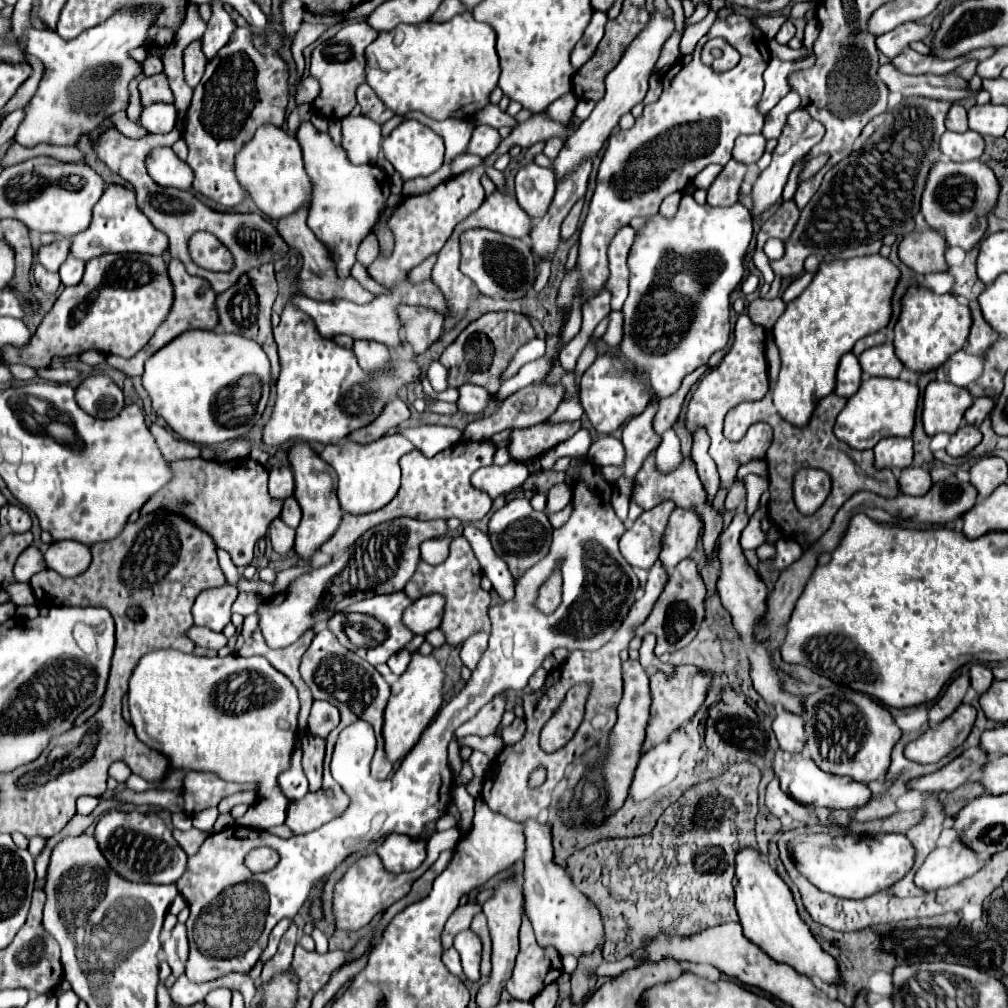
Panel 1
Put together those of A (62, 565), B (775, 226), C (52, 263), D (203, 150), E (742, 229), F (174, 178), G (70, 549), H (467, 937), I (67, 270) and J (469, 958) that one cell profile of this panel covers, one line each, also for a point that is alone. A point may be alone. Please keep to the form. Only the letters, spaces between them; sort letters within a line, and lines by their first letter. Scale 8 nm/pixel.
A G
B
C
D
E
F
H J
I

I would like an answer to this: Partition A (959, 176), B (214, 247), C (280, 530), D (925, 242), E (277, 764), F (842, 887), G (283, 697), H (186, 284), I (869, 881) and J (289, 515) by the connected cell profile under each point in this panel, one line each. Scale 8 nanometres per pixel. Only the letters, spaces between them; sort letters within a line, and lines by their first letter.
A
B
C
D
E G
F I
H
J

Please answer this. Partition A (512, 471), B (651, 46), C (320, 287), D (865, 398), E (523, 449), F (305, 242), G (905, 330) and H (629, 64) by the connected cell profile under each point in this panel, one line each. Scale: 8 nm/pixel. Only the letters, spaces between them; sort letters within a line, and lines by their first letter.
A
B H
C F
D
E
G

